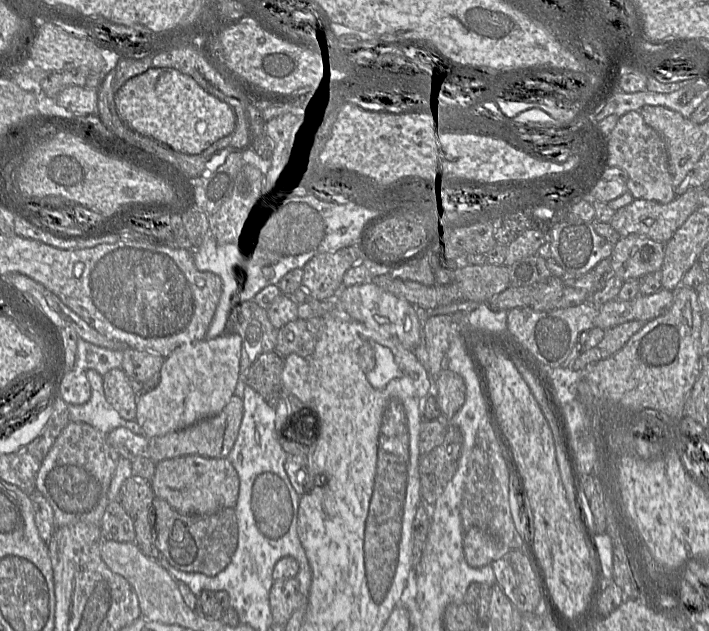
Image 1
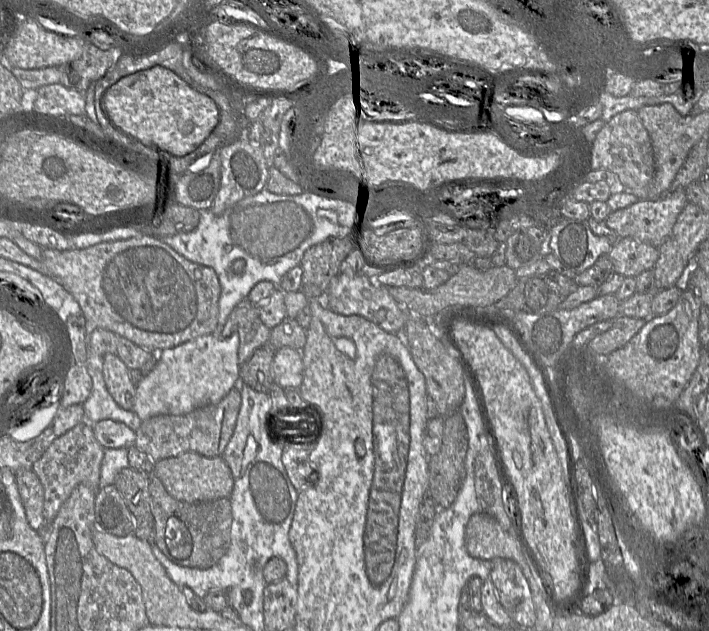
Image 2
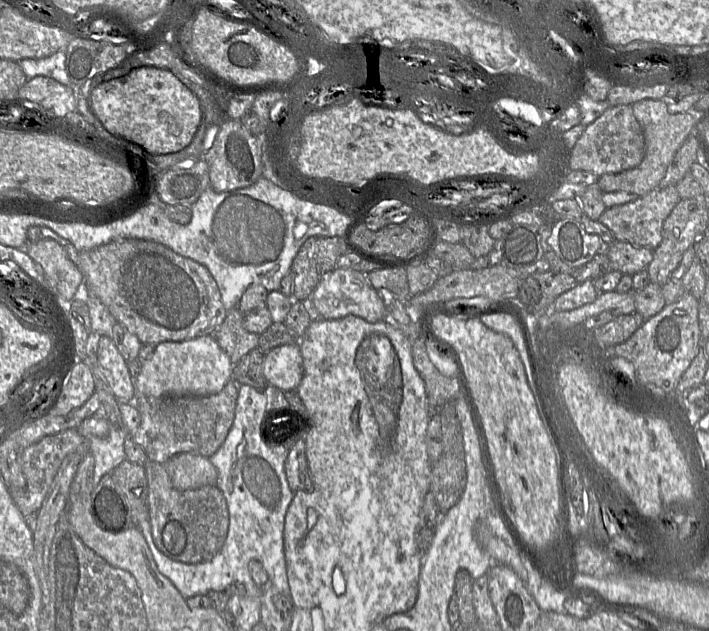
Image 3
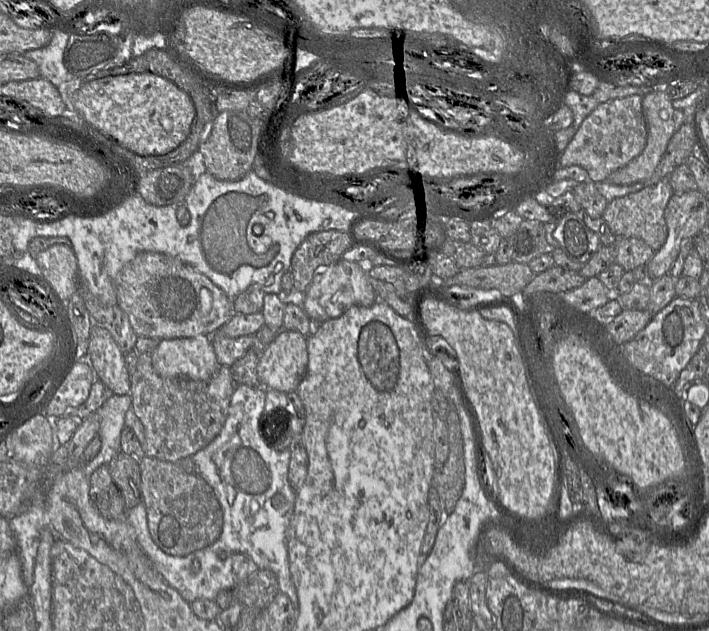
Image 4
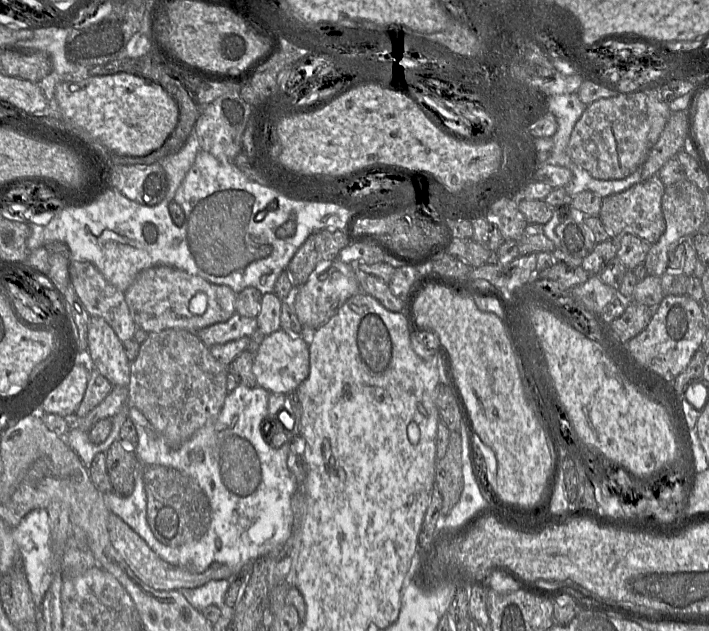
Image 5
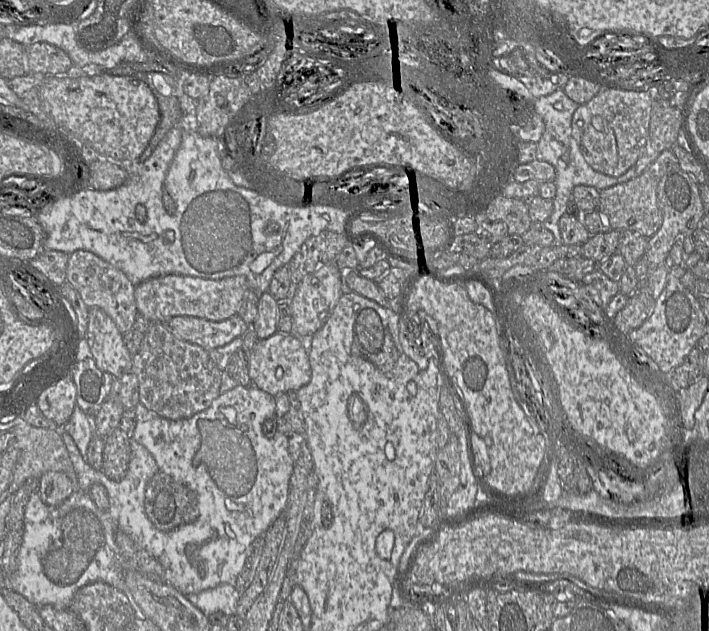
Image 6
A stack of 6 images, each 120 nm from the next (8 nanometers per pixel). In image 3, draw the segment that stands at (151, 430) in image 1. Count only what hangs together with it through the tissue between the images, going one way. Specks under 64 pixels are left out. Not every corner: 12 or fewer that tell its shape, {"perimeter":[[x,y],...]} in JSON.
{"perimeter":[[214,335],[161,342],[134,387],[213,395],[233,379]]}

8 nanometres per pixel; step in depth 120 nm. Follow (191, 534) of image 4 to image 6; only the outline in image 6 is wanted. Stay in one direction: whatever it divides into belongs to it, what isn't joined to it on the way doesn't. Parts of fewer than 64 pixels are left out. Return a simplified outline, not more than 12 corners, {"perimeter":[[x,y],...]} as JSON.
{"perimeter":[[161,471],[144,508],[164,532],[199,516],[197,493]]}

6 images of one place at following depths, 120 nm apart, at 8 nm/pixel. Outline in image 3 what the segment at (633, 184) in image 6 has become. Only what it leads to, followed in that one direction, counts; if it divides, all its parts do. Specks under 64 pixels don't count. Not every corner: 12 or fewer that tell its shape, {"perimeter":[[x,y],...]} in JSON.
{"perimeter":[[676,186],[606,208],[616,241],[654,250],[679,200]]}

